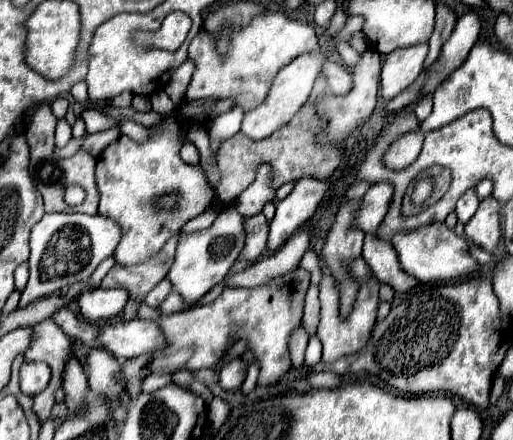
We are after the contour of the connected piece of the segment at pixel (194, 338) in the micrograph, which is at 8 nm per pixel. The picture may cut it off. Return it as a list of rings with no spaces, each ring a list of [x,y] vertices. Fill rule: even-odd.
[[[295,269],[271,283],[257,289],[223,289],[223,293],[207,305],[193,305],[185,311],[177,311],[171,315],[161,313],[161,309],[153,309],[149,305],[141,305],[139,319],[153,321],[167,337],[167,347],[159,351],[151,351],[151,355],[139,355],[137,359],[127,359],[121,365],[121,375],[125,379],[129,403],[137,399],[141,393],[141,381],[151,373],[173,373],[179,369],[199,371],[209,369],[217,363],[223,353],[223,347],[231,339],[247,339],[249,349],[255,351],[255,357],[261,363],[259,385],[271,385],[279,381],[289,369],[289,351],[287,339],[291,331],[301,323],[303,317],[303,297],[309,287],[309,273],[303,269]],[[297,279],[297,283],[295,283]]]

